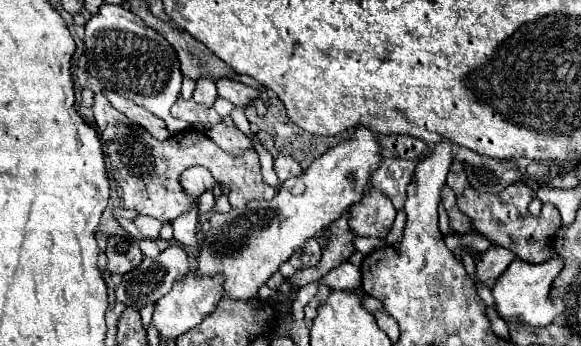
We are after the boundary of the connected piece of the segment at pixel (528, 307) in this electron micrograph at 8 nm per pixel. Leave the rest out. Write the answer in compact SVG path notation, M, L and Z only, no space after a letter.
M558 257L548 259L544 263L528 263L522 259L514 259L512 265L504 271L504 275L496 281L492 295L496 299L496 311L504 321L512 323L526 323L530 327L544 327L552 323L558 315L564 313L564 301L558 297L552 297L554 279L560 275L560 269L564 267L564 261Z

